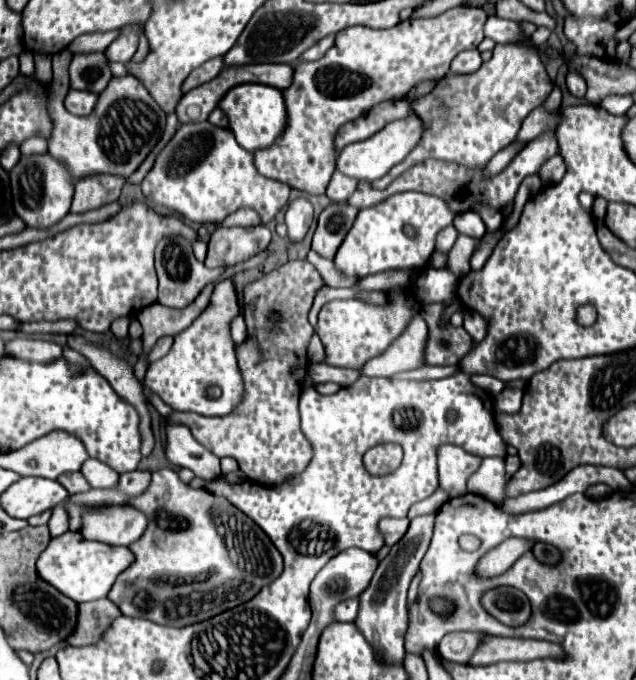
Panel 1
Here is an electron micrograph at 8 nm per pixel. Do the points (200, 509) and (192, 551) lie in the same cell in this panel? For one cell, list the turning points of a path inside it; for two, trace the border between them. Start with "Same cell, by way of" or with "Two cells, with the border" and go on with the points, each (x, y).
Same cell, by way of (206, 541)

